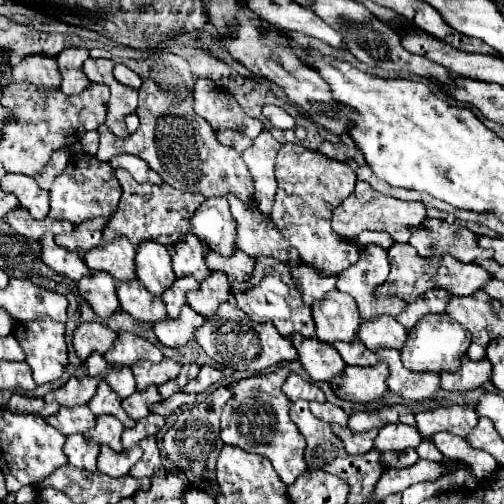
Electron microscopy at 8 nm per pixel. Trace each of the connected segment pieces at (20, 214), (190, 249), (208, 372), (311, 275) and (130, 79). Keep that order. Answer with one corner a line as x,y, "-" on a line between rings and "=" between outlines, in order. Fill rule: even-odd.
18,208
18,210
10,212
6,220
20,236
26,236
26,238
36,238
38,240
48,230
46,222
36,222
24,208
=
186,234
182,238
182,242
174,248
172,254
172,270
178,278
186,278
192,276
198,282
202,282
204,278
208,278
210,270
204,262
204,254
208,254
208,246
204,246
204,242
200,242
194,234
=
202,366
200,368
200,374
188,384
188,390
192,390
194,394
202,394
214,386
218,386
222,382
222,372
212,368
212,366
=
304,264
292,268
292,278
308,306
312,306
314,302
320,302
324,294
336,288
336,276
322,276
318,270
=
115,64
113,72
115,78
125,86
135,90
140,88
142,84
140,76
124,64

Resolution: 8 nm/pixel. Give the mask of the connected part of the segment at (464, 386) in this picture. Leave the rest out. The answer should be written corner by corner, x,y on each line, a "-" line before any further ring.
464,358
462,368
456,374
440,374
440,384
448,392
470,392
490,382
490,378
492,378
492,366
488,360
472,362

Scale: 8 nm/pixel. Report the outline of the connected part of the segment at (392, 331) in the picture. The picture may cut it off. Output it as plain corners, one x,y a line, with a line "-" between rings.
380,316
374,320
362,322
358,330
358,338
372,352
380,348
402,350
404,342
408,340
408,330
404,330
404,326
400,326
392,316

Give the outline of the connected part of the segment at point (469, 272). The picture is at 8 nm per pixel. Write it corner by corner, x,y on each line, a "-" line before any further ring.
394,242
388,248
388,260
390,260
390,276
382,286
378,286
374,290
376,298
396,296
396,298
402,298
404,302
414,302
430,288
444,288
444,290
450,290
450,294
454,294
454,296
470,296
492,278
484,268
480,268
476,264
464,264
448,254
422,258
410,244

